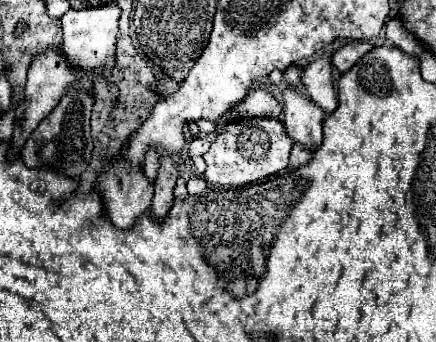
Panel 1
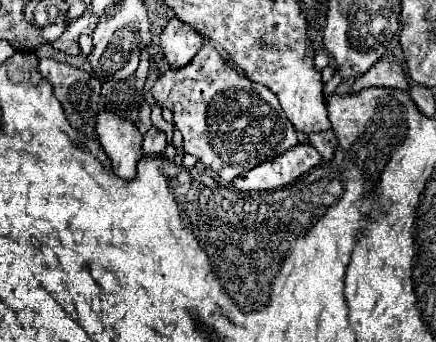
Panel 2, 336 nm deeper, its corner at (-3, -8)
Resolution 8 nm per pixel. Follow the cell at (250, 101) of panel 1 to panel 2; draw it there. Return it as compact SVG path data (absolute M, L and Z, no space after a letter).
M205 40L203 52L199 52L199 56L195 56L195 60L187 64L187 68L167 70L155 82L153 96L159 106L169 108L173 112L173 124L183 134L183 150L195 156L207 168L215 170L227 182L233 180L235 176L241 176L249 168L255 168L257 164L283 154L285 150L299 142L293 124L283 116L283 108L279 106L277 96L269 88L251 82L247 76L231 68L221 58L211 40Z

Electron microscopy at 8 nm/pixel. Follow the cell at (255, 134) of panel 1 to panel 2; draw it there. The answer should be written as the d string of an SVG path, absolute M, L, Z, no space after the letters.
M297 144L287 152L275 156L273 160L267 160L257 168L251 168L249 172L237 176L233 180L233 186L241 192L281 188L299 178L303 172L317 166L319 162L321 156L311 144Z

